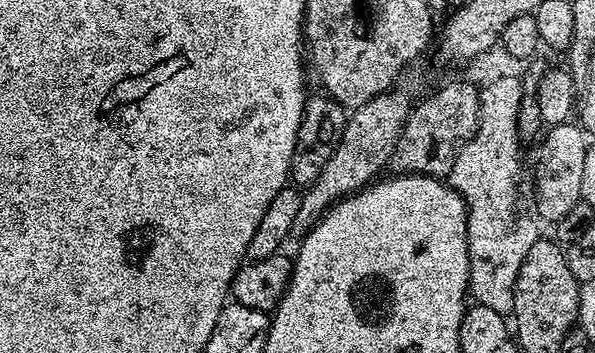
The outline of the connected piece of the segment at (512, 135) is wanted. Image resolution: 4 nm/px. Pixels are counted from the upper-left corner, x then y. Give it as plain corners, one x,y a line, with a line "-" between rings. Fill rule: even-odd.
499,76
479,93
479,125
471,140
456,154
449,183
467,204
467,245
469,246
469,296
489,310
507,314
513,309
513,294
521,262
529,254
529,246
541,238
539,228
531,220
515,217
515,199
519,196
519,107
525,94
523,84
515,76

